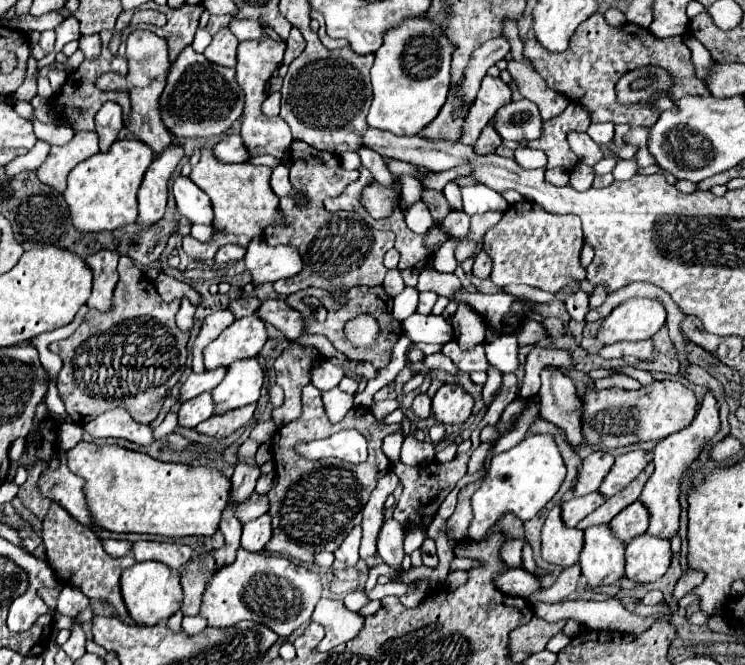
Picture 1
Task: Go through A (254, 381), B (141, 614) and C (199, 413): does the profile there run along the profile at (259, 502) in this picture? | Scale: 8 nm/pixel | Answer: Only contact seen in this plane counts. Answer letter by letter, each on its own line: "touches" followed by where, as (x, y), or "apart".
A: apart
B: apart
C: apart

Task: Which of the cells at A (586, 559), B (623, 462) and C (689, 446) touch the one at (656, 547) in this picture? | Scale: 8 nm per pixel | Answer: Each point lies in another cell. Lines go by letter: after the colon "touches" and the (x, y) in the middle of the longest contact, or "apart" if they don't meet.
A: touches (623, 560)
B: apart
C: touches (657, 537)

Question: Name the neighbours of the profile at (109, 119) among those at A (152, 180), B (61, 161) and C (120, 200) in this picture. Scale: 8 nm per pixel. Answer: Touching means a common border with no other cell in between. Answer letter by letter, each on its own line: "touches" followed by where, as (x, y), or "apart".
A: apart
B: touches (98, 139)
C: touches (110, 147)

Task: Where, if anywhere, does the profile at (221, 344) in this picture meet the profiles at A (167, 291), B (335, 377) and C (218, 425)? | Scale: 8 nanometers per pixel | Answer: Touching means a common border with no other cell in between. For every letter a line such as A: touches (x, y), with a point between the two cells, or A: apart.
A: apart
B: apart
C: apart

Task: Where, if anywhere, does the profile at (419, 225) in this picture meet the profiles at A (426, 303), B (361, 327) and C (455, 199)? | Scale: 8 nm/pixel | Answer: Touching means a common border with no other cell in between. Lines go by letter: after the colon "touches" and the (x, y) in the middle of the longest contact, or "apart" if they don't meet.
A: apart
B: apart
C: apart

